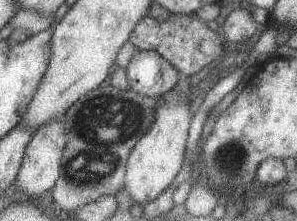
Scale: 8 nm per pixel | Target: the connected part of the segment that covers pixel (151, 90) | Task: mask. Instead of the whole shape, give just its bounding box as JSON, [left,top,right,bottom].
[126,51,181,98]

